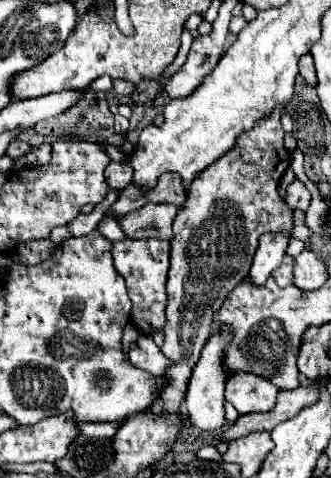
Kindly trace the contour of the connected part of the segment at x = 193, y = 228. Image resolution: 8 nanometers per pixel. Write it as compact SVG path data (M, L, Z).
M276 108L252 130L240 134L236 148L200 172L192 180L188 200L174 220L166 284L166 340L162 344L162 352L174 362L166 370L170 386L162 392L162 410L166 412L180 412L180 400L186 392L192 368L212 334L212 314L220 310L224 298L248 276L258 238L266 232L290 232L294 226L292 210L278 194L278 182L290 166L280 114L282 108Z

